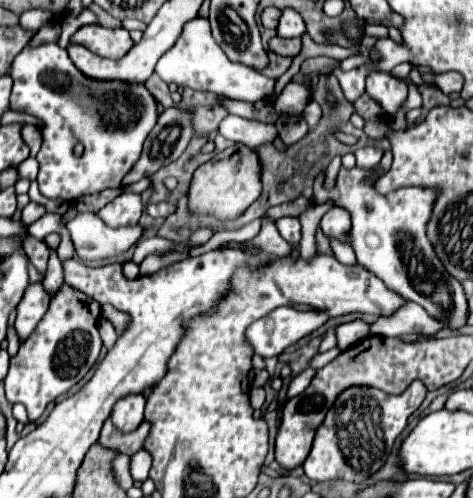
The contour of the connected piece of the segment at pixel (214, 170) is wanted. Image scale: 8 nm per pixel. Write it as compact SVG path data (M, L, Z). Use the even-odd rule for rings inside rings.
M233 144L195 170L189 188L189 206L199 214L209 214L219 220L235 220L257 200L257 196L261 196L261 160L249 146Z

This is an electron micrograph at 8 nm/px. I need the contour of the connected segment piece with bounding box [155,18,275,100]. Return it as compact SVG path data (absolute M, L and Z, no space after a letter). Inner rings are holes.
M193 18L189 24L185 24L183 34L179 36L177 44L169 52L165 52L165 56L161 56L155 72L167 84L187 86L193 90L209 90L209 92L217 92L235 100L265 98L267 94L273 92L273 86L275 86L273 78L267 78L239 62L231 62L225 56L225 52L219 48L219 44L213 40L207 18Z

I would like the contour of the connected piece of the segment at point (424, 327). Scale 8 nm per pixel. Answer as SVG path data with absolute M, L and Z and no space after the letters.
M405 304L405 308L401 312L397 312L397 316L389 316L389 318L379 318L377 322L373 322L369 326L369 334L371 336L401 336L401 334L425 334L431 336L435 332L439 332L445 324L437 322L437 318L429 316L419 304Z

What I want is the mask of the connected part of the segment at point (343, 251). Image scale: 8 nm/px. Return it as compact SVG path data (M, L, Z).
M327 238L327 240L329 240L329 244L331 244L331 250L333 250L335 258L339 258L343 264L357 264L351 248L349 248L345 242L335 240L335 238Z

